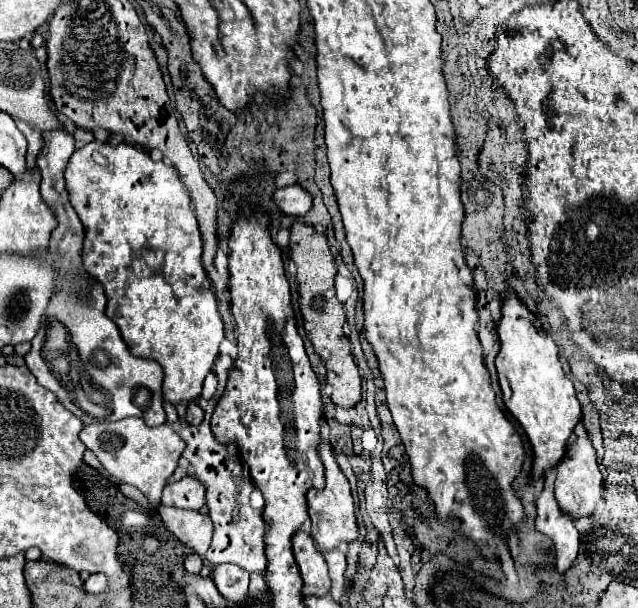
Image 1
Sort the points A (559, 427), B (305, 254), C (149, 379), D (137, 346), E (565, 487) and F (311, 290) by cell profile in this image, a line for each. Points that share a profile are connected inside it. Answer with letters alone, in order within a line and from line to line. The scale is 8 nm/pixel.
A
B F
C
D
E

